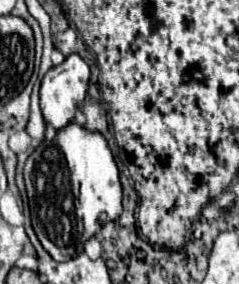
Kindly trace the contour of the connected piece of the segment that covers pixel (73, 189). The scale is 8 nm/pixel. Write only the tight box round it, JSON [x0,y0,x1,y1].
[23,120,123,262]

